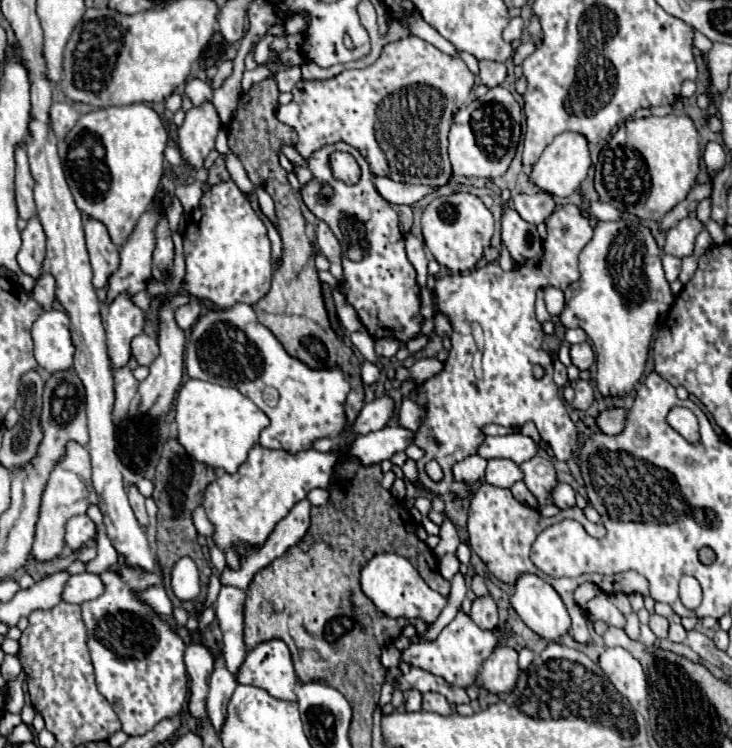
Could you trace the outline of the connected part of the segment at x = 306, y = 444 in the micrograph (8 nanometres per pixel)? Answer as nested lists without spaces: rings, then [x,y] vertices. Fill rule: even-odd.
[[[236,303],[224,311],[208,311],[192,329],[192,337],[186,347],[186,371],[190,377],[210,381],[224,387],[236,387],[242,395],[252,399],[270,419],[270,425],[260,433],[260,445],[266,449],[282,449],[288,453],[298,453],[312,449],[312,443],[322,437],[338,439],[346,427],[344,403],[350,391],[340,367],[332,369],[310,369],[306,363],[288,355],[274,333],[264,327],[250,305]]]

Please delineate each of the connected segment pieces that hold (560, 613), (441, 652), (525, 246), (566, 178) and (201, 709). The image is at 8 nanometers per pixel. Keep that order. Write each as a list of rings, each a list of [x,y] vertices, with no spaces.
[[[522,573],[516,583],[514,583],[514,593],[510,595],[510,603],[516,609],[516,613],[520,615],[520,619],[540,637],[548,639],[548,641],[556,641],[560,635],[564,635],[570,629],[570,615],[560,599],[560,595],[554,591],[552,585],[548,585],[544,579],[530,575],[530,573]]]
[[[458,611],[456,617],[452,619],[452,623],[446,625],[434,641],[422,643],[422,645],[410,645],[408,649],[404,649],[402,661],[408,665],[414,665],[414,667],[422,667],[426,671],[432,671],[434,675],[444,677],[448,683],[452,683],[456,687],[472,687],[478,679],[482,663],[490,657],[494,647],[506,635],[508,635],[506,629],[484,631],[470,619],[470,615],[466,615],[464,611]]]
[[[510,207],[502,215],[502,241],[516,263],[534,259],[542,247],[542,239],[538,237],[536,227],[526,223]]]
[[[566,131],[558,137],[554,137],[554,141],[544,149],[544,153],[540,155],[540,159],[534,163],[534,167],[530,171],[530,181],[552,197],[568,197],[584,181],[590,163],[592,161],[590,161],[586,139],[582,139],[582,135],[578,135],[578,133]]]
[[[190,641],[184,653],[184,663],[190,679],[190,699],[188,699],[188,713],[194,719],[204,721],[206,717],[206,697],[208,697],[208,681],[214,669],[212,653],[200,643]]]

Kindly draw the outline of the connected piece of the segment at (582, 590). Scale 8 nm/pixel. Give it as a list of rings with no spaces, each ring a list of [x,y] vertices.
[[[582,583],[576,593],[574,593],[574,599],[578,605],[586,605],[592,597],[596,597],[600,593],[600,589],[594,585],[594,583]]]

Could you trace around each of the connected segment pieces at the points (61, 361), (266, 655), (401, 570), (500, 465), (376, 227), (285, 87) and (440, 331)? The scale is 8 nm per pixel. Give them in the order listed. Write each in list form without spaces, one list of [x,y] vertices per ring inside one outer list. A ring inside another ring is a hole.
[[[44,311],[32,327],[32,341],[34,357],[44,371],[72,369],[74,345],[70,341],[70,319],[64,311]]]
[[[272,639],[260,643],[246,653],[246,661],[236,675],[238,683],[266,689],[272,697],[284,701],[296,701],[294,685],[298,683],[292,657],[282,641]]]
[[[380,553],[374,555],[360,571],[360,585],[362,591],[372,603],[378,607],[389,618],[396,619],[420,618],[429,625],[432,625],[444,607],[448,603],[448,597],[440,595],[438,591],[432,591],[424,579],[418,575],[418,571],[412,567],[412,563],[396,553]]]
[[[490,459],[486,467],[486,481],[496,487],[512,487],[516,481],[522,481],[524,473],[518,463],[510,459]]]
[[[334,143],[334,145],[326,145],[322,149],[318,149],[310,159],[308,159],[308,167],[310,171],[314,173],[314,179],[310,183],[304,185],[302,189],[302,199],[306,203],[306,207],[318,217],[322,219],[324,223],[328,223],[328,227],[332,229],[332,233],[338,237],[340,245],[342,245],[342,267],[344,267],[344,281],[342,285],[338,285],[338,289],[344,293],[346,301],[356,309],[360,321],[364,323],[364,327],[370,331],[374,331],[374,337],[382,337],[384,333],[388,337],[394,337],[402,343],[414,339],[420,335],[420,329],[422,329],[422,315],[420,315],[420,287],[416,283],[416,271],[412,267],[412,263],[408,261],[406,257],[406,251],[404,251],[404,235],[400,233],[398,229],[398,215],[394,213],[392,205],[382,199],[378,195],[378,191],[374,191],[374,175],[370,173],[368,169],[368,163],[364,161],[364,157],[354,149],[350,147],[348,143]],[[332,151],[344,151],[344,153],[350,153],[356,163],[360,165],[360,181],[352,187],[348,187],[346,183],[338,181],[332,177],[332,167],[330,167],[330,155]],[[320,183],[330,183],[334,187],[334,197],[330,203],[318,203],[318,191],[320,191]]]
[[[284,67],[282,71],[276,73],[276,81],[278,81],[278,89],[284,93],[284,91],[290,91],[298,81],[302,79],[302,73],[300,73],[300,67]]]
[[[436,315],[434,323],[436,323],[436,329],[434,329],[436,335],[440,335],[440,337],[446,337],[446,335],[450,337],[452,335],[452,323],[446,315]]]

